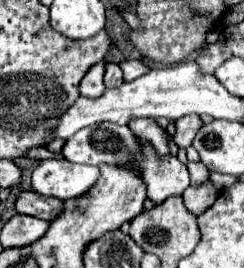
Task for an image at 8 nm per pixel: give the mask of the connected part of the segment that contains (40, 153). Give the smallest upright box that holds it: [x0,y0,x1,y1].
[27,146,63,160]

